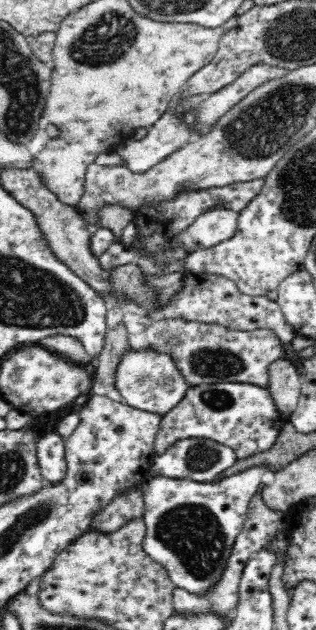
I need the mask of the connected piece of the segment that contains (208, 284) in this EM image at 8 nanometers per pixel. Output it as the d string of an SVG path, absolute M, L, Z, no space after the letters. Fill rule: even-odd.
M184 271L181 288L164 304L160 316L165 319L220 324L223 327L240 331L271 329L280 338L284 348L289 345L292 347L292 340L297 336L276 300L271 300L267 295L243 294L230 278L206 272Z

